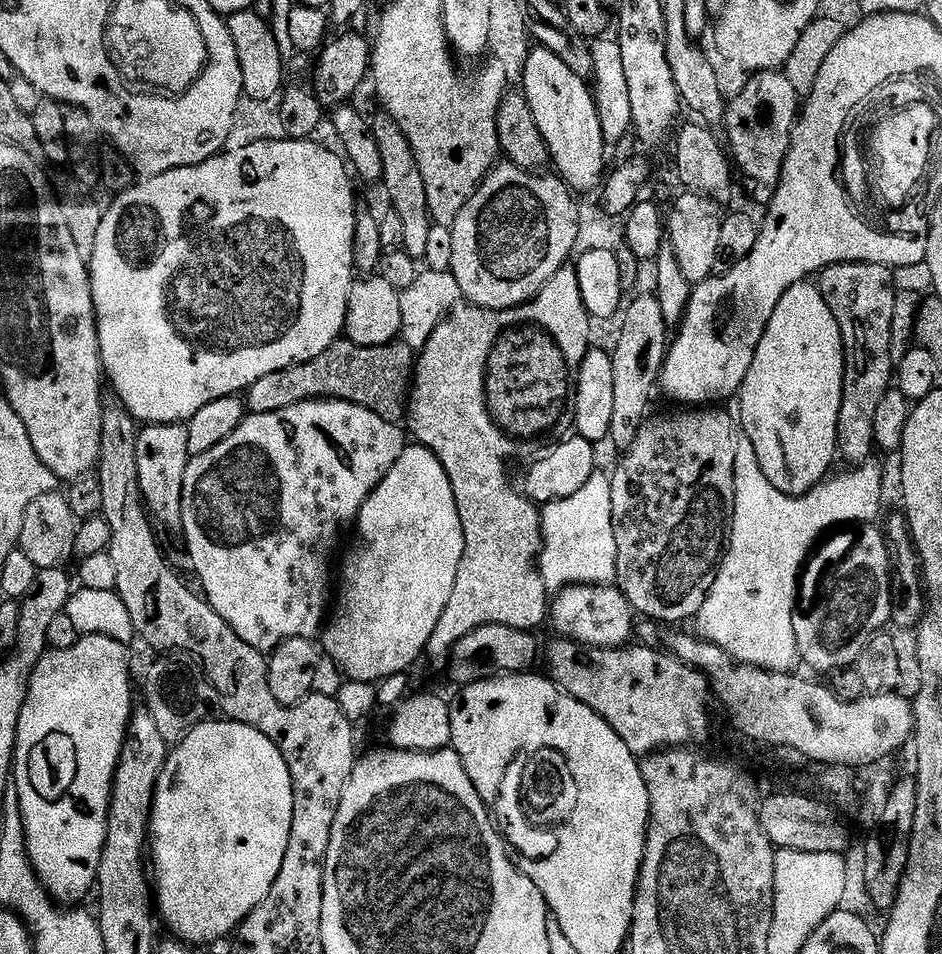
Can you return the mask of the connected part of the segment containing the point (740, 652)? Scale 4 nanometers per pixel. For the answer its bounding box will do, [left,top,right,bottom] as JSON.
[694,431,886,673]

